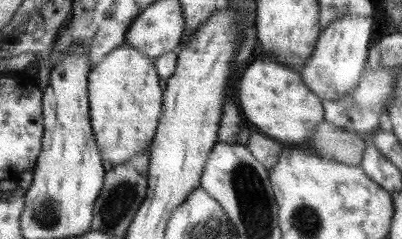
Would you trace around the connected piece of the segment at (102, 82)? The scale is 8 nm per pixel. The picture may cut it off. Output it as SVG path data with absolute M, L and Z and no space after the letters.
M123 44L119 49L115 49L103 57L102 62L91 68L87 79L87 89L89 90L90 127L93 129L94 141L97 144L98 152L101 153L101 159L116 166L116 164L123 164L126 160L132 160L140 152L148 150L158 128L158 120L162 112L161 98L164 93L159 88L154 63L142 53Z

